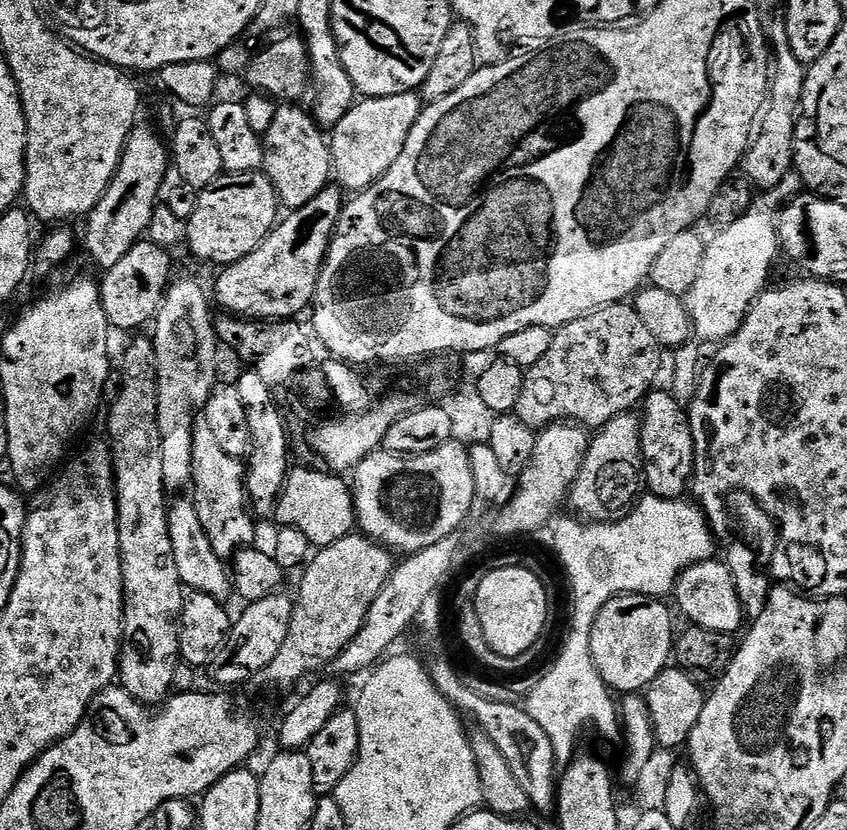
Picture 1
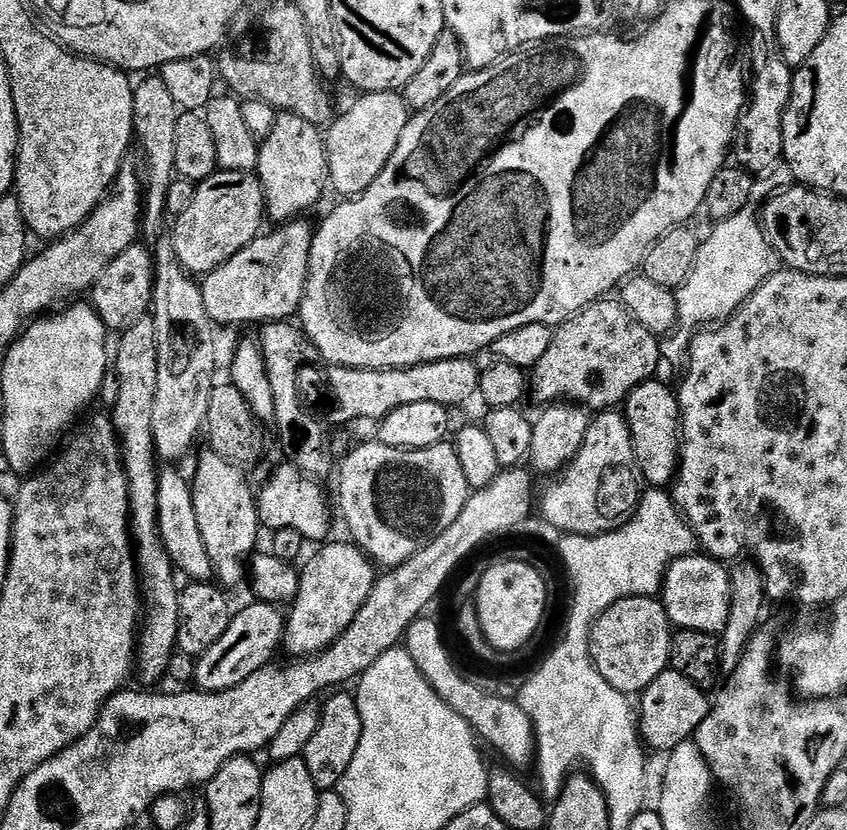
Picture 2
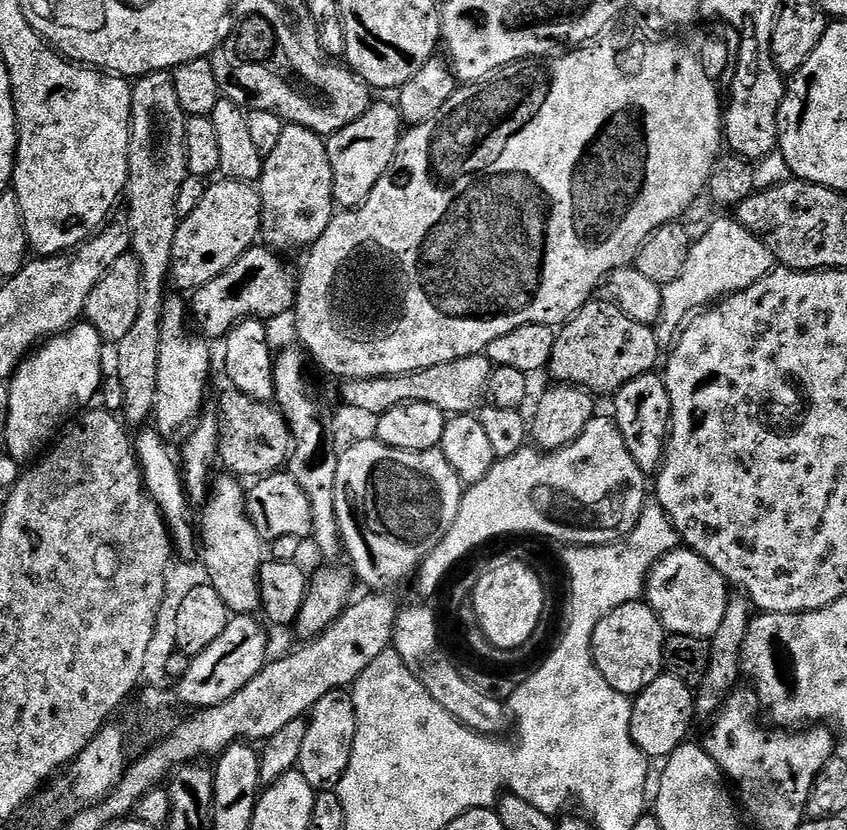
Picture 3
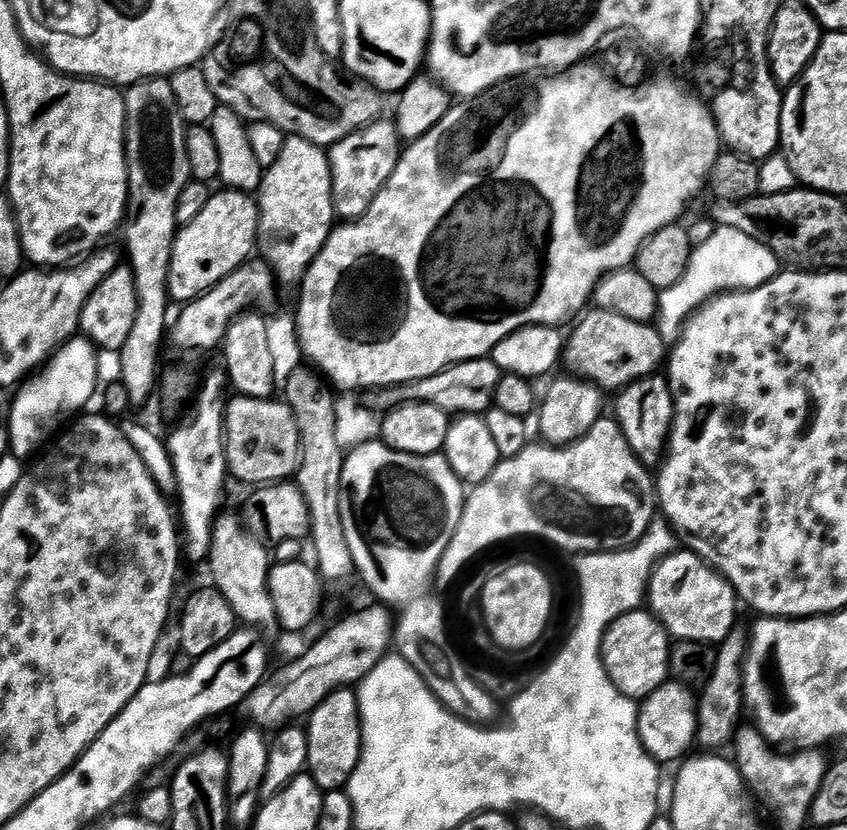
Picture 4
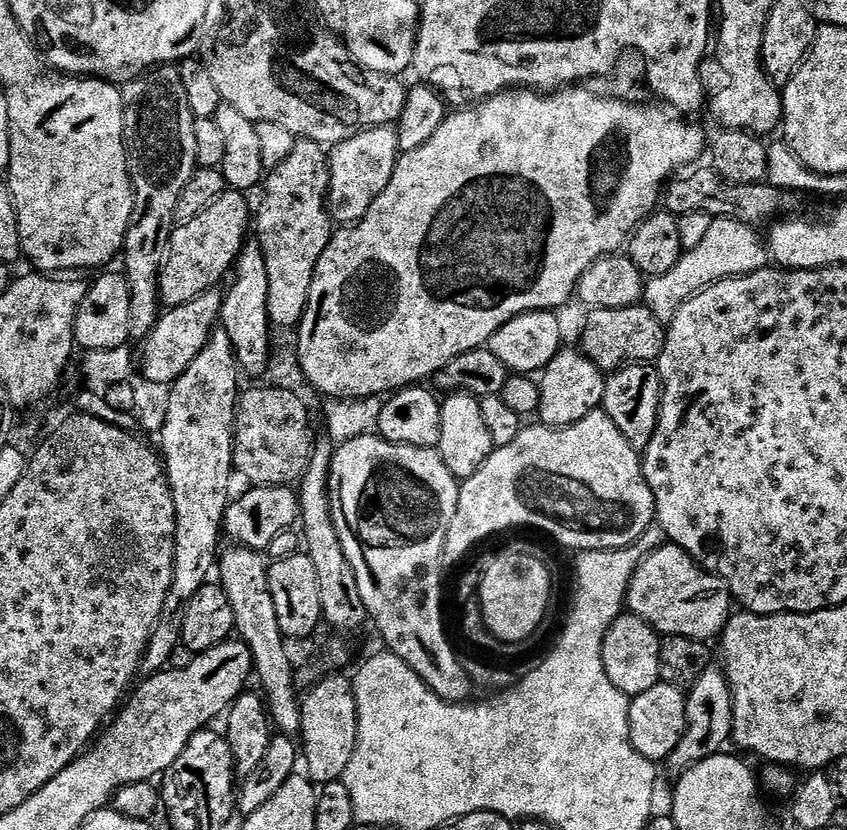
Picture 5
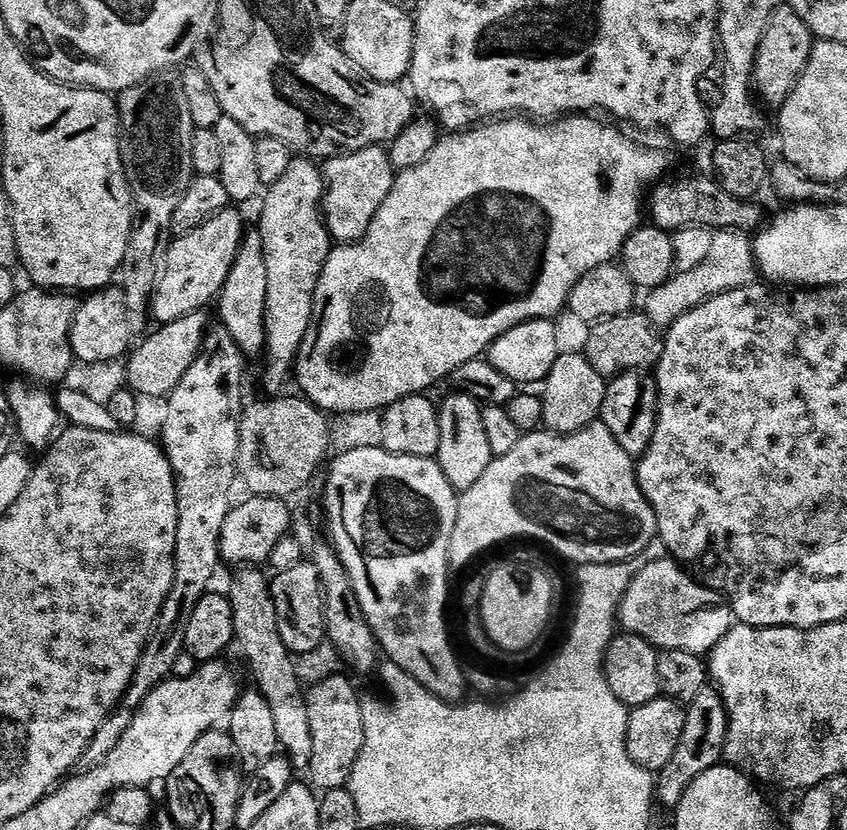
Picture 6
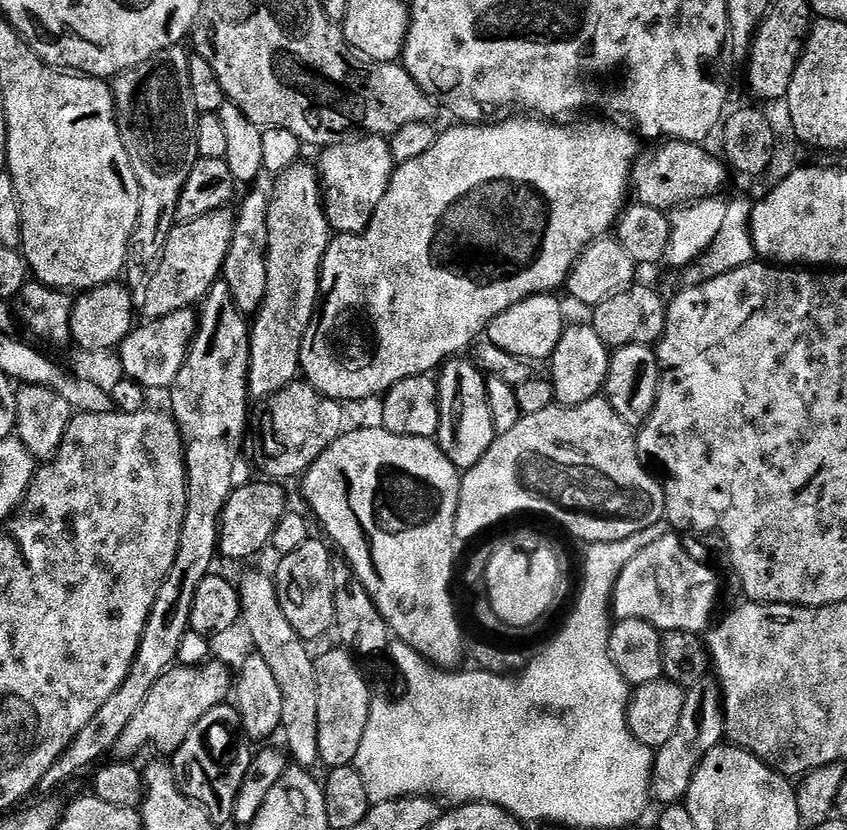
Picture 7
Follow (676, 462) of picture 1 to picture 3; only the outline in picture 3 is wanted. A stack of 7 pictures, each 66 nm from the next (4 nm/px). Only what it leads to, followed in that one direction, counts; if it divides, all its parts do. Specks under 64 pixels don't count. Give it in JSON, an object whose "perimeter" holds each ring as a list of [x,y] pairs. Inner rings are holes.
{"perimeter":[[[639,376],[631,380],[615,393],[614,420],[626,442],[629,454],[646,474],[653,473],[663,463],[666,441],[671,431],[672,403],[668,388],[663,379],[652,380],[648,376]]]}

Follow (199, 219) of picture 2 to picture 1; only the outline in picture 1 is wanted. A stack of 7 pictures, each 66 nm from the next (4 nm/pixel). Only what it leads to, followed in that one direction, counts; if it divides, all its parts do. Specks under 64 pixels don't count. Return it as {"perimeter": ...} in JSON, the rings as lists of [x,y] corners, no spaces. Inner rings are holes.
{"perimeter":[[[263,171],[224,172],[213,184],[199,189],[194,212],[186,219],[186,247],[200,260],[224,260],[233,262],[250,254],[266,238],[278,223],[278,197],[276,188]]]}

